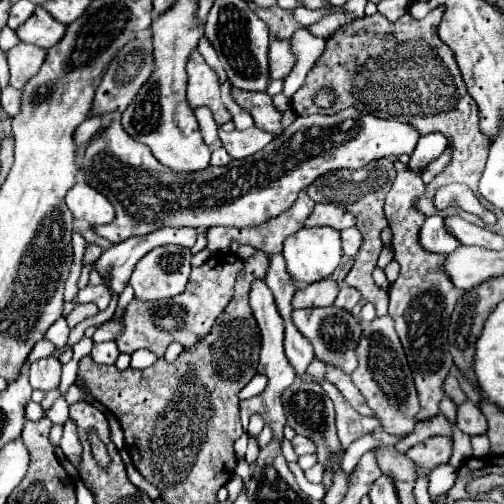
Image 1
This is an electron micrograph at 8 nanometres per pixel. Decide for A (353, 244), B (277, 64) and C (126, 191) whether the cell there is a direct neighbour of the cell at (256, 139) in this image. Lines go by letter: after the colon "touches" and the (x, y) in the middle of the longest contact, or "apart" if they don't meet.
A: apart
B: apart
C: touches (254, 153)

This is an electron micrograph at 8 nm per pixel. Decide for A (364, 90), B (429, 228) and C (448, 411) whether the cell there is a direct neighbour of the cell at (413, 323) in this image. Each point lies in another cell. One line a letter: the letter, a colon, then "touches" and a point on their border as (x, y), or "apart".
A: touches (415, 201)
B: touches (422, 244)
C: touches (439, 403)

